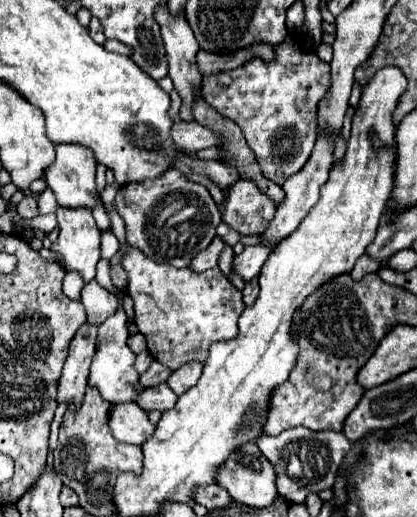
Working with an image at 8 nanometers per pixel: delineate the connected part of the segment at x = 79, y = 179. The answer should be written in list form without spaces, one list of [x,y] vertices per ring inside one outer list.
[[[57,144],[55,150],[57,150],[57,158],[55,158],[55,164],[47,170],[45,180],[47,180],[49,188],[53,190],[59,206],[65,206],[65,208],[95,208],[97,202],[99,202],[97,184],[95,184],[97,160],[95,160],[95,156],[91,156],[91,150],[77,146],[77,144]]]

